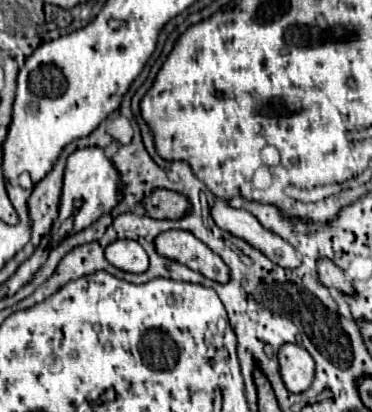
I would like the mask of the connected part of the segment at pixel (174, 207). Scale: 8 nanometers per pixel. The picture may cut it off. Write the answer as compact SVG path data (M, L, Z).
M154 189L142 199L142 207L152 219L180 219L188 209L188 199L168 189Z

